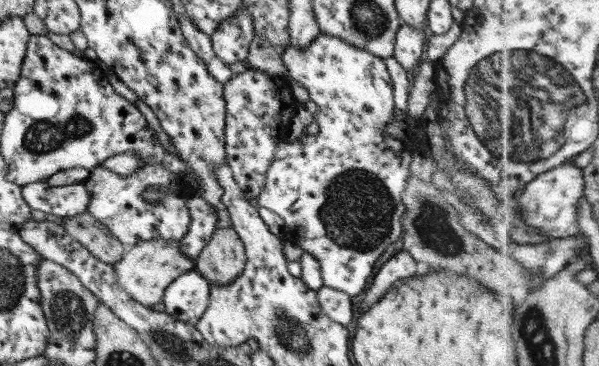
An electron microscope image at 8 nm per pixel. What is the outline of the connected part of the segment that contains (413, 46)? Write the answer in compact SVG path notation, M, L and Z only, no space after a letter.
M402 23L395 34L392 57L405 70L411 70L421 58L425 40L426 34L424 32Z

